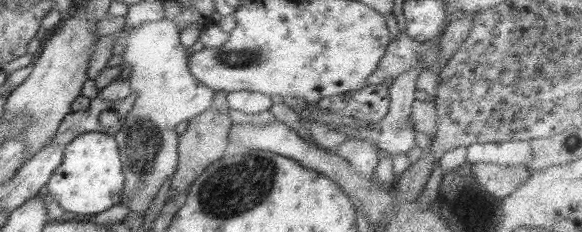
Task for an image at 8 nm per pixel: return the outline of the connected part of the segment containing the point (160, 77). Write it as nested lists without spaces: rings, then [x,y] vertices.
[[[162,18],[137,24],[132,27],[132,31],[122,42],[124,51],[121,54],[120,66],[130,66],[129,88],[135,98],[130,113],[125,115],[121,128],[114,133],[113,137],[124,177],[119,201],[126,204],[129,212],[143,211],[144,215],[144,211],[150,206],[163,181],[176,171],[178,135],[174,131],[174,127],[178,123],[189,121],[194,116],[204,113],[212,103],[214,91],[203,86],[188,71],[188,54],[184,52],[185,48],[178,41],[178,35],[178,26],[174,22]]]

